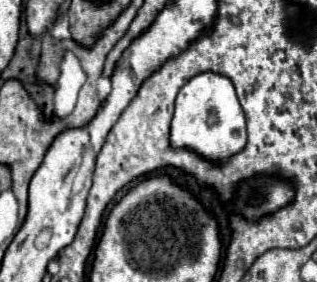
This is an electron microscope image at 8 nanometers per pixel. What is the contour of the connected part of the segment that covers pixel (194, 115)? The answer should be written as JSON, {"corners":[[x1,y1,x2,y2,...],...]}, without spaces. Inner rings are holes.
{"corners":[[204,71,192,77,178,93,176,97,176,109,172,117,172,129,170,129,170,145,190,149,196,155,204,157,212,163,226,163,228,157,240,153,246,145,246,117,240,107,240,101,236,97,236,89,228,77,222,73],[214,107,218,111,218,123,214,127,206,125,206,111]]}

